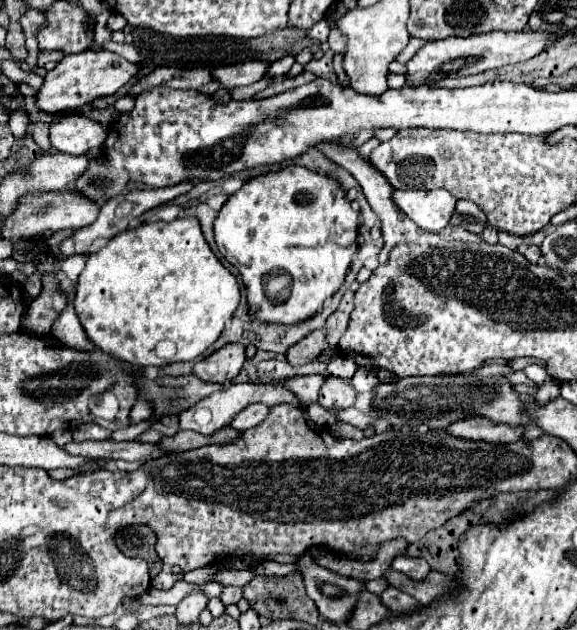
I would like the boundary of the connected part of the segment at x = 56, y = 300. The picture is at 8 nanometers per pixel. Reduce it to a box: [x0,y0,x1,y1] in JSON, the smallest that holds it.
[22,273,66,335]

